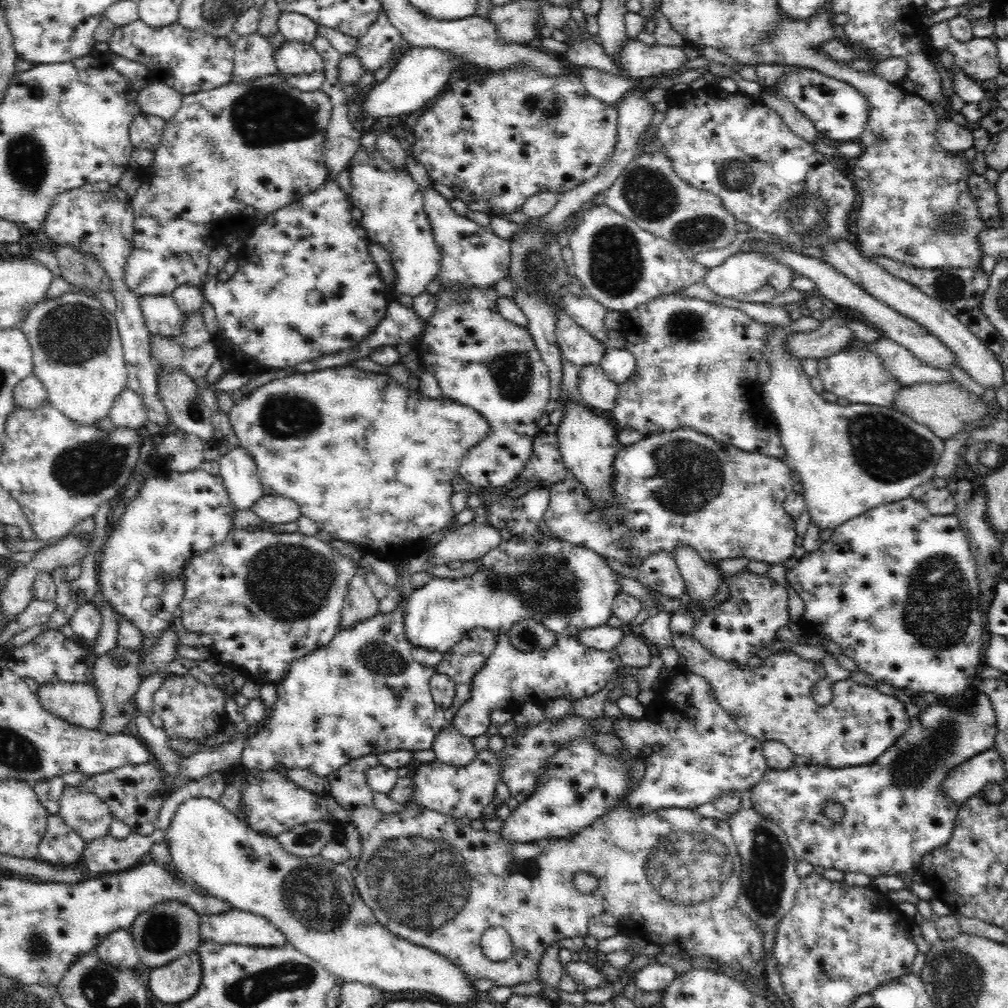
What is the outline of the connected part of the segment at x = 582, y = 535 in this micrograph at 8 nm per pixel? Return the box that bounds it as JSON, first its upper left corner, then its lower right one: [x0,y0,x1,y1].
[543,428,797,566]

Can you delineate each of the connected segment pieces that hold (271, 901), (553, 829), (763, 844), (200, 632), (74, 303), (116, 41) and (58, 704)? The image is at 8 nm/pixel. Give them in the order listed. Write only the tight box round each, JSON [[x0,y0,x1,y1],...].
[[163,797,485,1004],[499,740,628,844],[729,808,801,935],[177,528,358,685],[20,290,127,425],[108,20,233,95],[37,682,103,730]]

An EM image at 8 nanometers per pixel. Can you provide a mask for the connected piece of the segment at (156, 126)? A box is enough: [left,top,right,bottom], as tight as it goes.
[129,114,166,150]

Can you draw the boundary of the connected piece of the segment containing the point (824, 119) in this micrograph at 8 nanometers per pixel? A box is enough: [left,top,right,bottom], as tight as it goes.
[774,70,869,142]

